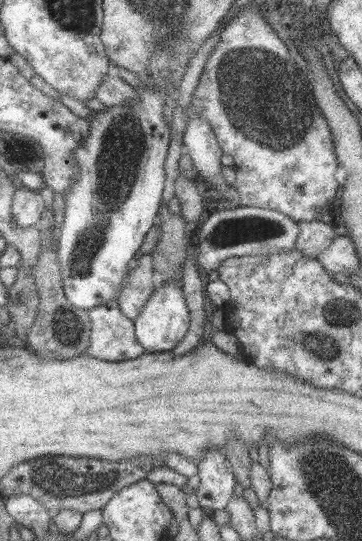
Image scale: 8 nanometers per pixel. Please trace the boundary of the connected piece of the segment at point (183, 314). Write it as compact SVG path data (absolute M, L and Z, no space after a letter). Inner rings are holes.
M183 277L180 280L165 283L160 280L159 284L158 292L146 306L144 314L138 317L137 335L149 352L172 352L188 335L192 327L192 313L184 297Z

